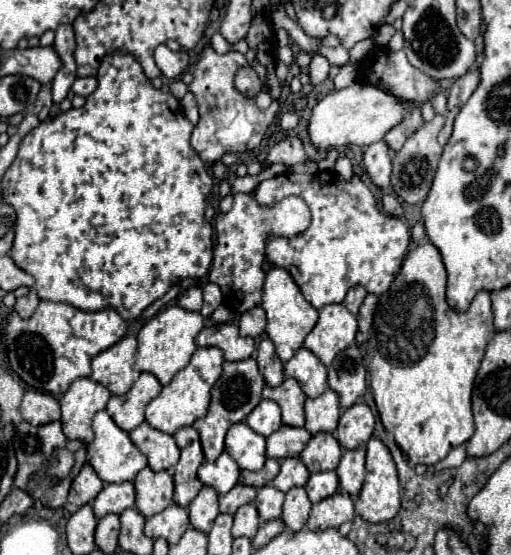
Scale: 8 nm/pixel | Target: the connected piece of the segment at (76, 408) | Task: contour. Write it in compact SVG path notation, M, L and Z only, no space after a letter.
M83 377L83 379L77 379L71 383L71 387L63 393L61 397L61 423L63 423L63 433L69 437L69 439L81 439L85 443L91 443L93 441L93 429L91 429L91 421L95 417L97 411L105 409L107 401L109 401L111 393L107 387L103 387L101 383L95 383L91 377Z

